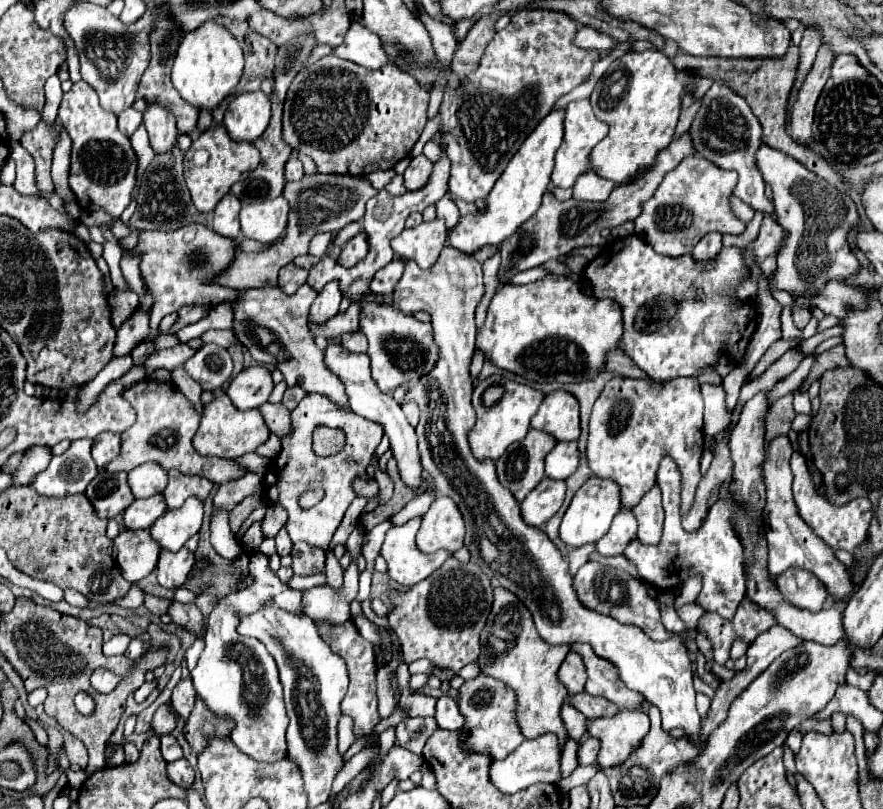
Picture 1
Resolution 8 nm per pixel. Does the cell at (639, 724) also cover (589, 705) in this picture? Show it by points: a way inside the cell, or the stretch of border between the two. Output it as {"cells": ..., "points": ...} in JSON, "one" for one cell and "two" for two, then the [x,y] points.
{"cells":"two","points":[[589,721],[601,717],[615,716],[618,713],[619,708]]}

